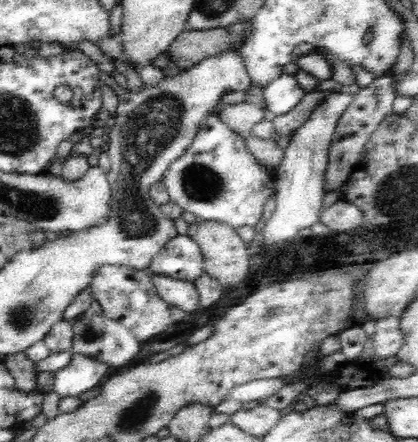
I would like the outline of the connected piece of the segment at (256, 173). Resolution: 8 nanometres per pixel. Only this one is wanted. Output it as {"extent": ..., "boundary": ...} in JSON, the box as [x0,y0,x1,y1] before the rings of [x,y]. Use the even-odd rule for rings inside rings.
{"extent":[162,114,276,228],"boundary":[[[218,114],[210,116],[202,124],[200,131],[194,136],[193,143],[173,164],[169,165],[162,180],[170,201],[177,203],[183,211],[193,213],[199,221],[222,222],[233,228],[258,225],[264,215],[264,203],[275,194],[276,185],[273,170],[260,164],[250,153],[246,138],[225,125]]]}

